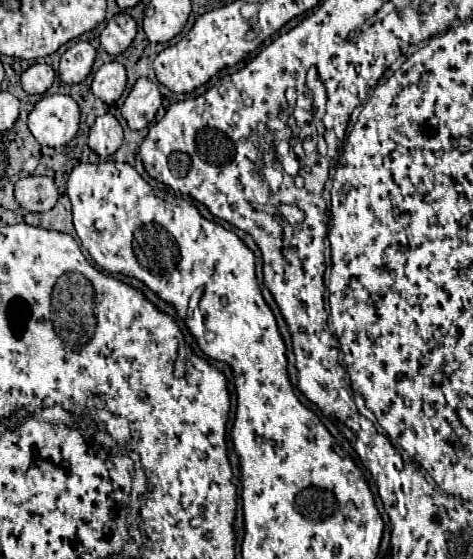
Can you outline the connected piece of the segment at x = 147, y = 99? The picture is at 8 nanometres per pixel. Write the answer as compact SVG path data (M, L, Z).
M139 78L133 90L129 92L121 108L121 114L131 130L143 130L155 120L159 108L161 108L161 94L157 84L153 84L149 78Z

